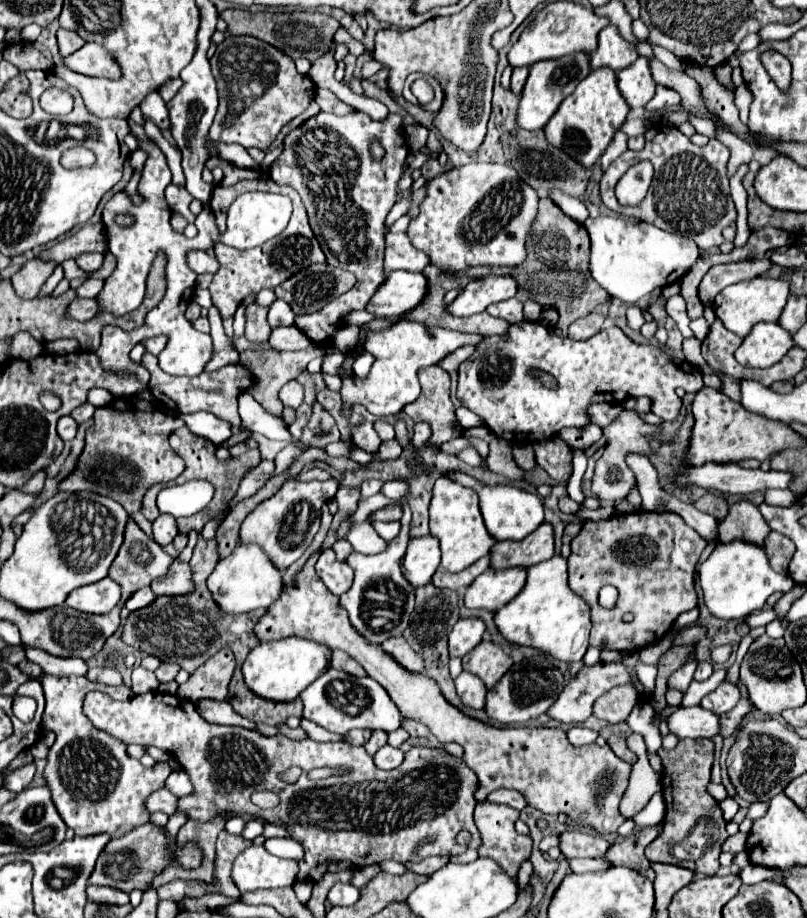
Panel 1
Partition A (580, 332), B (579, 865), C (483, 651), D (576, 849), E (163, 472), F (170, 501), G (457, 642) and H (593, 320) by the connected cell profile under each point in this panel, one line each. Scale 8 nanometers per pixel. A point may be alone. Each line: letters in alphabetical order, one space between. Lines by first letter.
A H
B
C
D
E
F
G

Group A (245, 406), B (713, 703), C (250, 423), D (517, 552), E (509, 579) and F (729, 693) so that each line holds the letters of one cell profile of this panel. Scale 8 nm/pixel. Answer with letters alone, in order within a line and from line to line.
A C
B F
D
E

